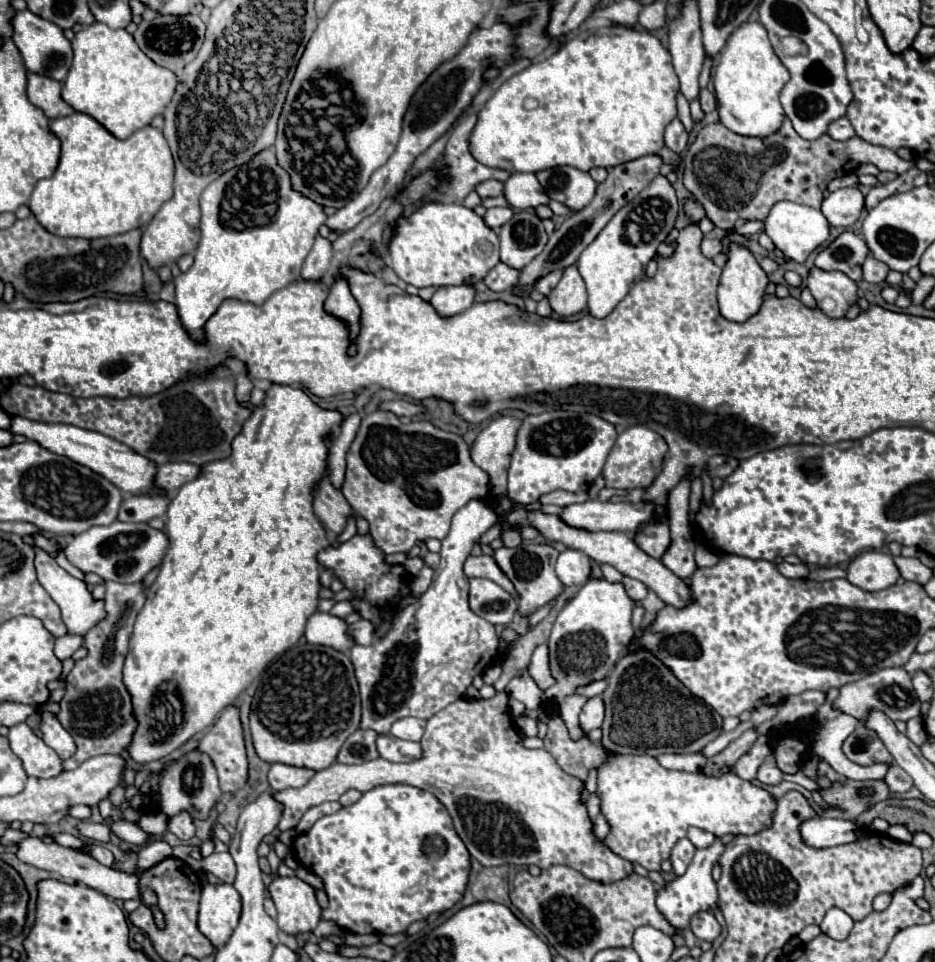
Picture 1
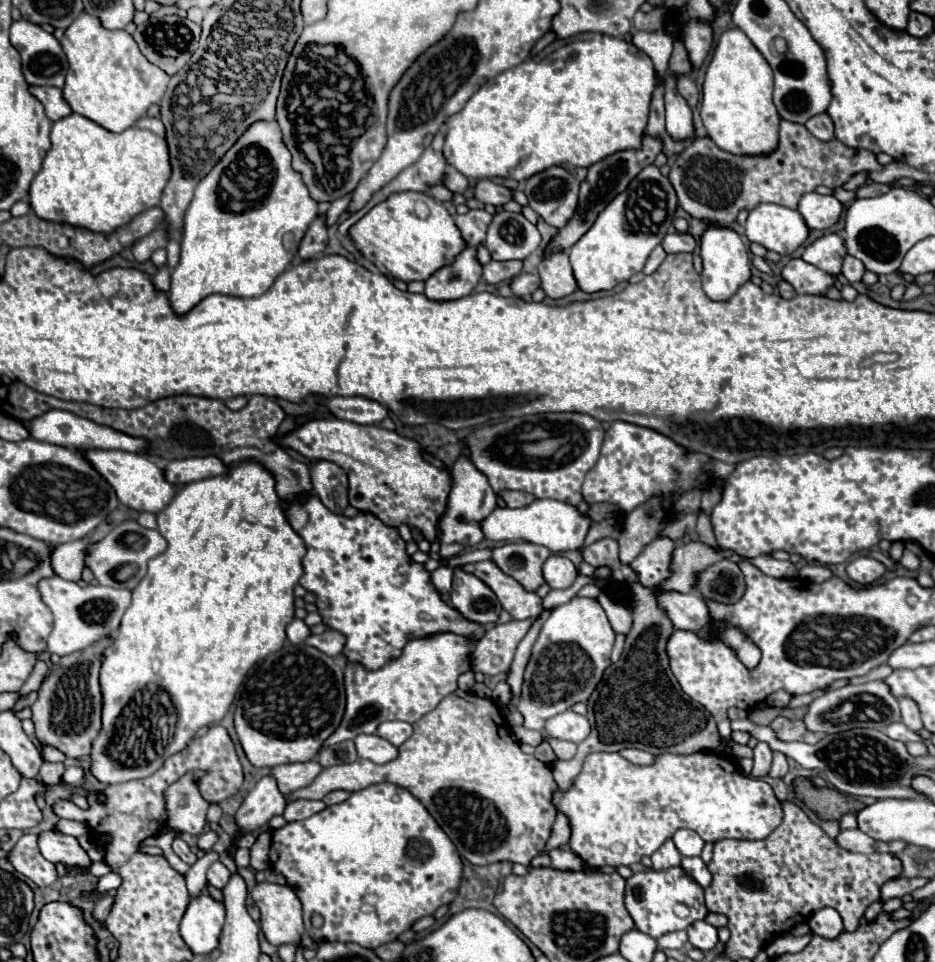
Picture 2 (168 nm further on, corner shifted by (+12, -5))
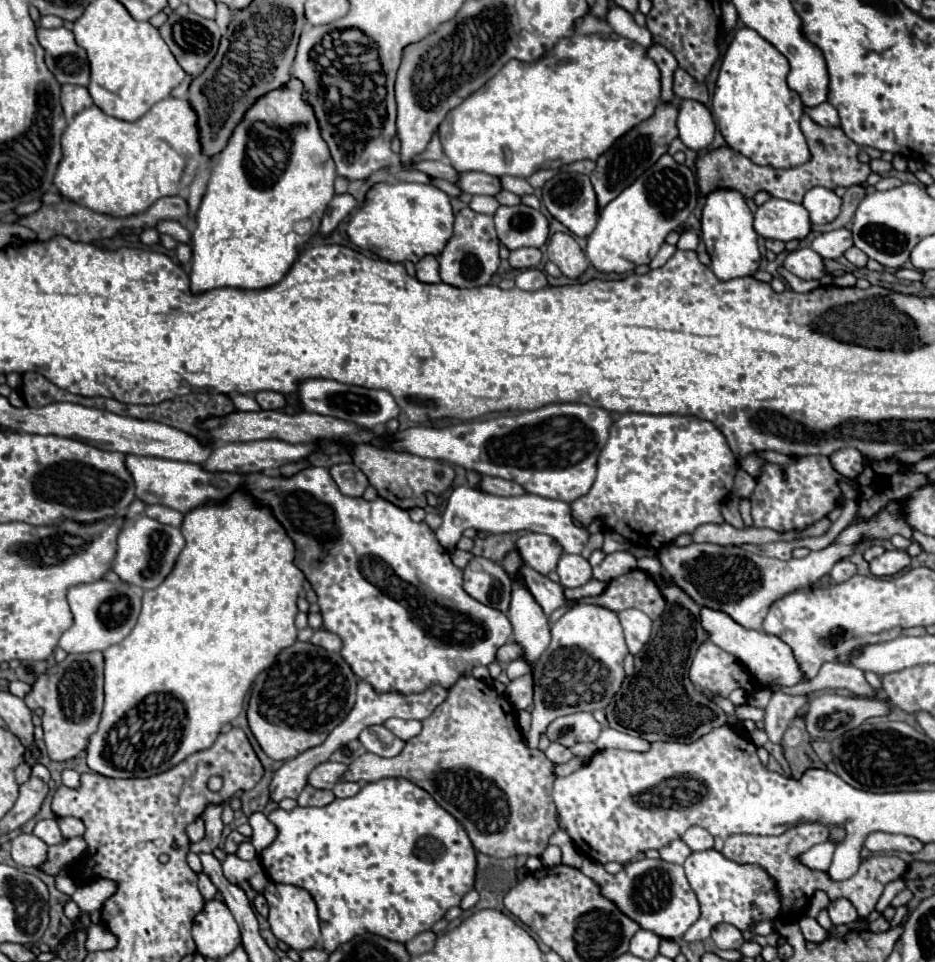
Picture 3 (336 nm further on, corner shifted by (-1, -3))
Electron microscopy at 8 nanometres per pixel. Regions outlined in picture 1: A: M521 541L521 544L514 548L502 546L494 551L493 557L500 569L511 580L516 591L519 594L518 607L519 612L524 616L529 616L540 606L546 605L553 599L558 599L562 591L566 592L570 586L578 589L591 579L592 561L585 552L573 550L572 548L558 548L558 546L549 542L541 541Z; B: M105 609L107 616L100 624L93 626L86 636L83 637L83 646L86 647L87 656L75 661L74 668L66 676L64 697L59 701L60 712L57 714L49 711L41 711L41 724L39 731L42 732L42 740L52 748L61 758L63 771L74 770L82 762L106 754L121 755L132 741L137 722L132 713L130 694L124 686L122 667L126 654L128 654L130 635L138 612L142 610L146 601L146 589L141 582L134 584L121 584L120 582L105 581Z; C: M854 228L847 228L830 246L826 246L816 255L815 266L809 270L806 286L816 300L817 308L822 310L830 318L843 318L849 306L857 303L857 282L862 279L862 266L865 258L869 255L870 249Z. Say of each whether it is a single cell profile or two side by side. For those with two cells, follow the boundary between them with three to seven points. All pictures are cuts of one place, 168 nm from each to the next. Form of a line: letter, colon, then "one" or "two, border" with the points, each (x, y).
A: two, border (560, 549), (555, 561), (554, 570), (559, 581), (566, 589)
B: two, border (55, 714), (55, 718), (69, 734), (76, 746), (74, 753), (63, 761)
C: two, border (815, 266), (824, 270), (838, 269), (843, 271), (856, 283)

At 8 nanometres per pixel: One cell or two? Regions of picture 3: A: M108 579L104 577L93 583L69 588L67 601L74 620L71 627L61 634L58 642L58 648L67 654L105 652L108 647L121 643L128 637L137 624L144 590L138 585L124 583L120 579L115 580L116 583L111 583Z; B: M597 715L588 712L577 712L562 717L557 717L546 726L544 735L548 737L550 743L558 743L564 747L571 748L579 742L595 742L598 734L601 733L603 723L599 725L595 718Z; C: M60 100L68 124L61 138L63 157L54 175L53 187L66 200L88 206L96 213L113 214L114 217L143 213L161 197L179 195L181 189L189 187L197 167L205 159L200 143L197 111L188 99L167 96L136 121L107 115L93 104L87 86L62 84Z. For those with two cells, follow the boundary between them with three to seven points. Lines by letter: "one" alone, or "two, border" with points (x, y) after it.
A: one
B: one
C: two, border (93, 105), (91, 104), (83, 108), (68, 122)

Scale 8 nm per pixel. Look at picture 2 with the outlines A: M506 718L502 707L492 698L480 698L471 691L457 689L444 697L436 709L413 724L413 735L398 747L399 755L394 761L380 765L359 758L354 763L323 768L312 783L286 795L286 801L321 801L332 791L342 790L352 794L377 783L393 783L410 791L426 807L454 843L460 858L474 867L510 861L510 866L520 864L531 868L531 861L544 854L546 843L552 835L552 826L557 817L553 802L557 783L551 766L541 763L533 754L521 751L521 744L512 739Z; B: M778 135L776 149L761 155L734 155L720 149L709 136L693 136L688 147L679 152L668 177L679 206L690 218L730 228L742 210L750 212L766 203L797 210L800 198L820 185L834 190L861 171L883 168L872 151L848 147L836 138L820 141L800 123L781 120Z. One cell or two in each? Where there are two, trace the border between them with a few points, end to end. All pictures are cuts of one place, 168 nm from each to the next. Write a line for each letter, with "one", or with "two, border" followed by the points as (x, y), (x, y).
A: one
B: one

